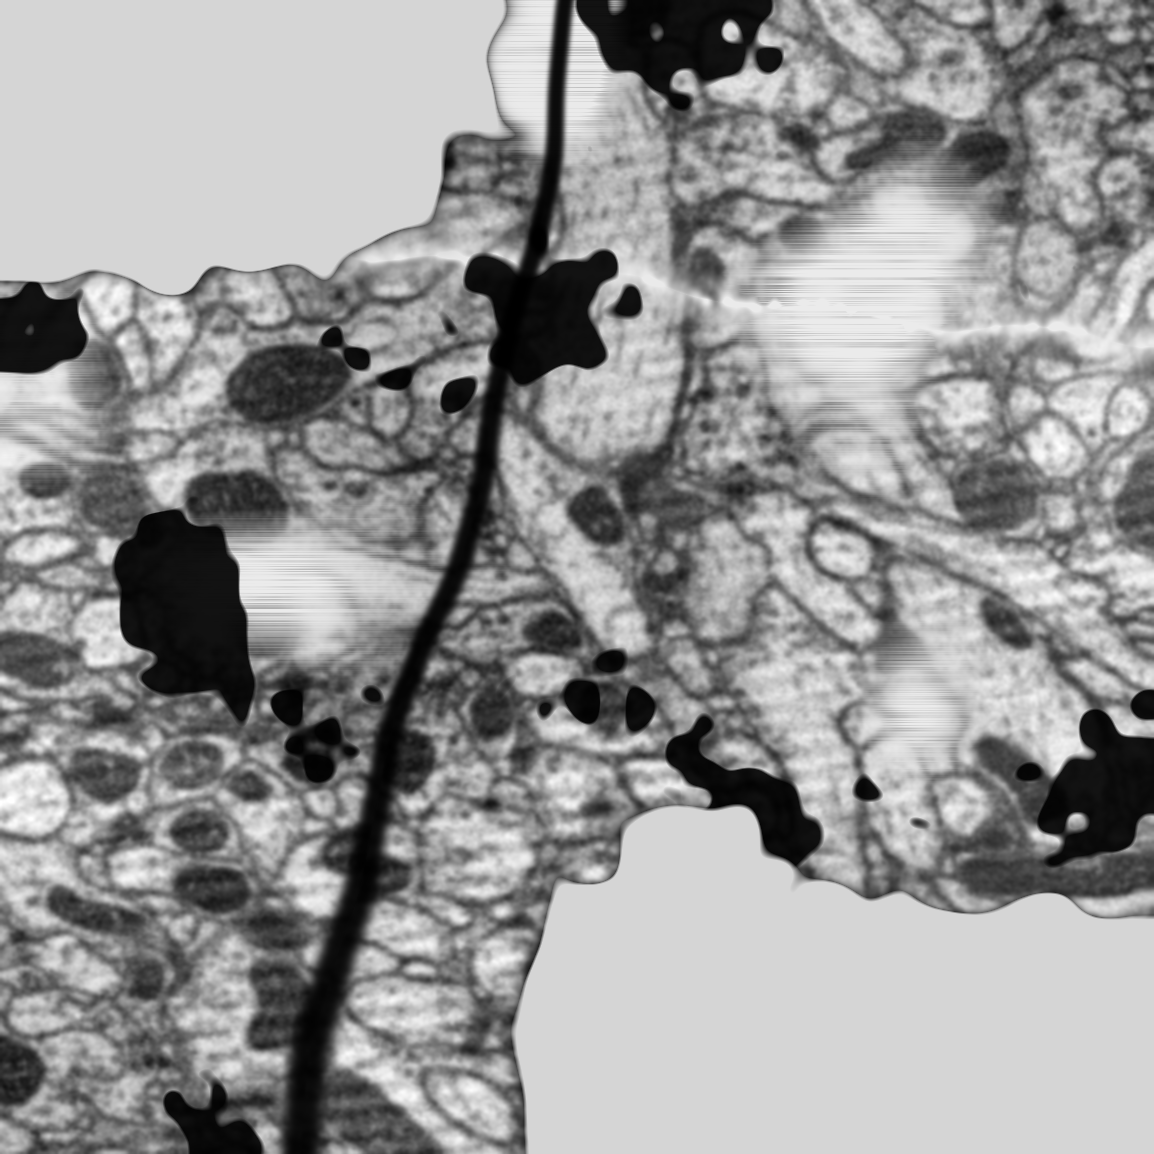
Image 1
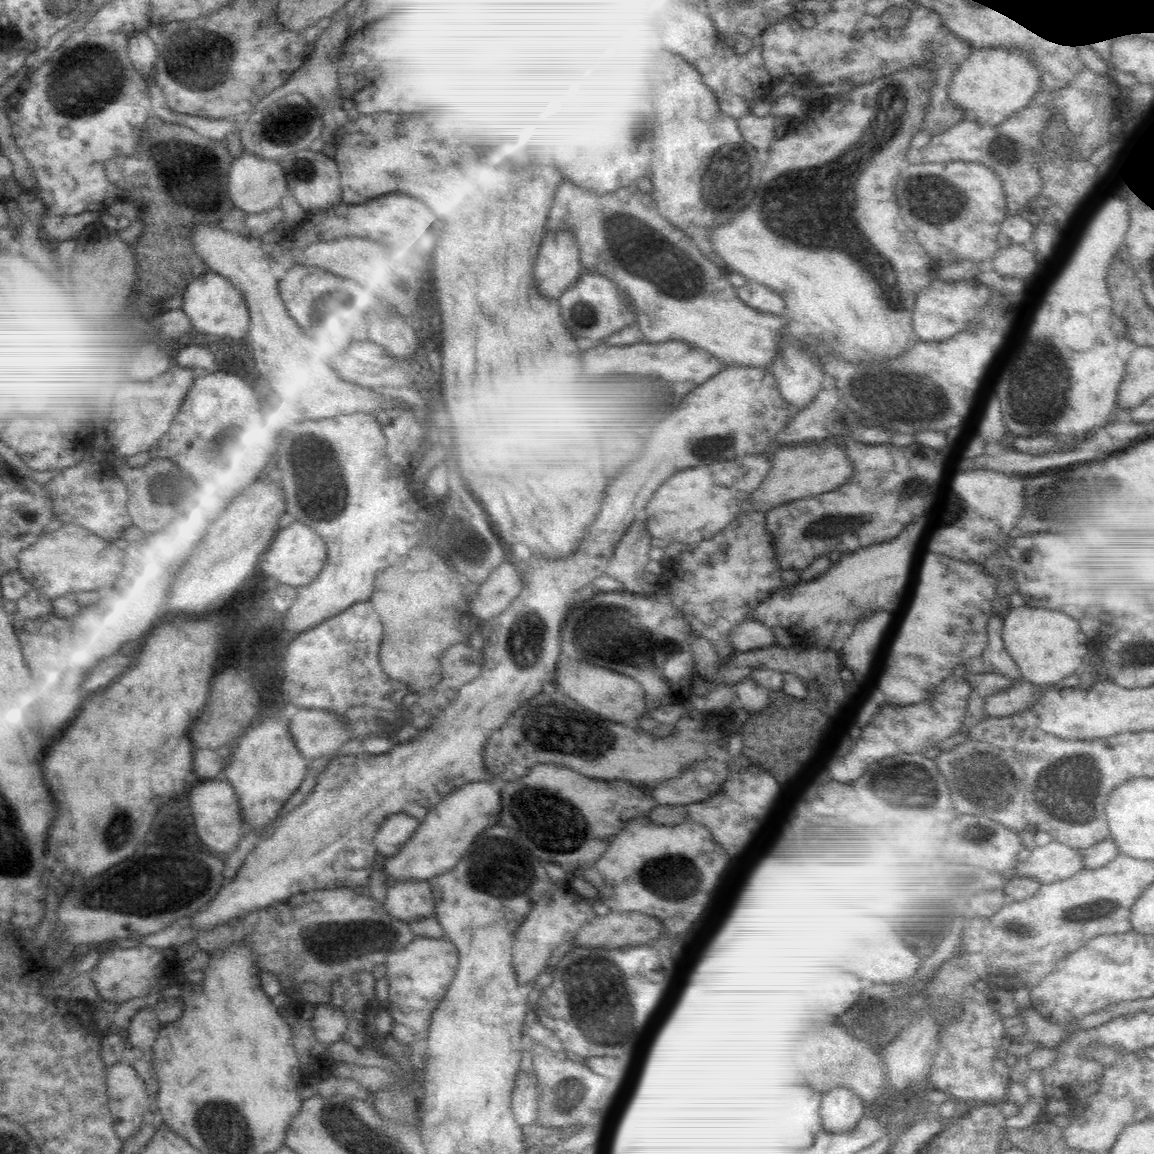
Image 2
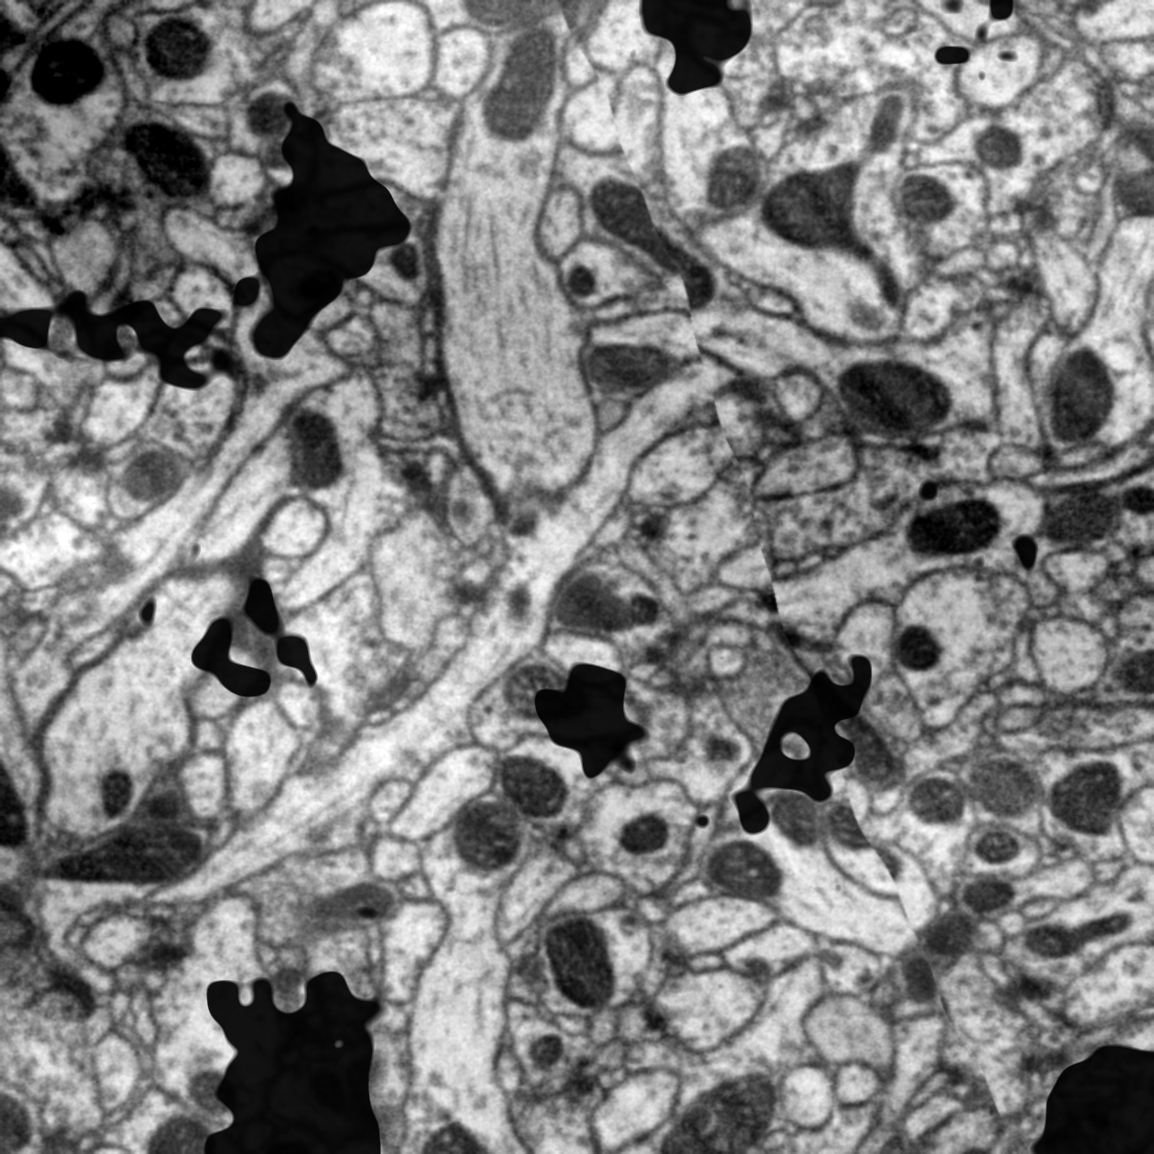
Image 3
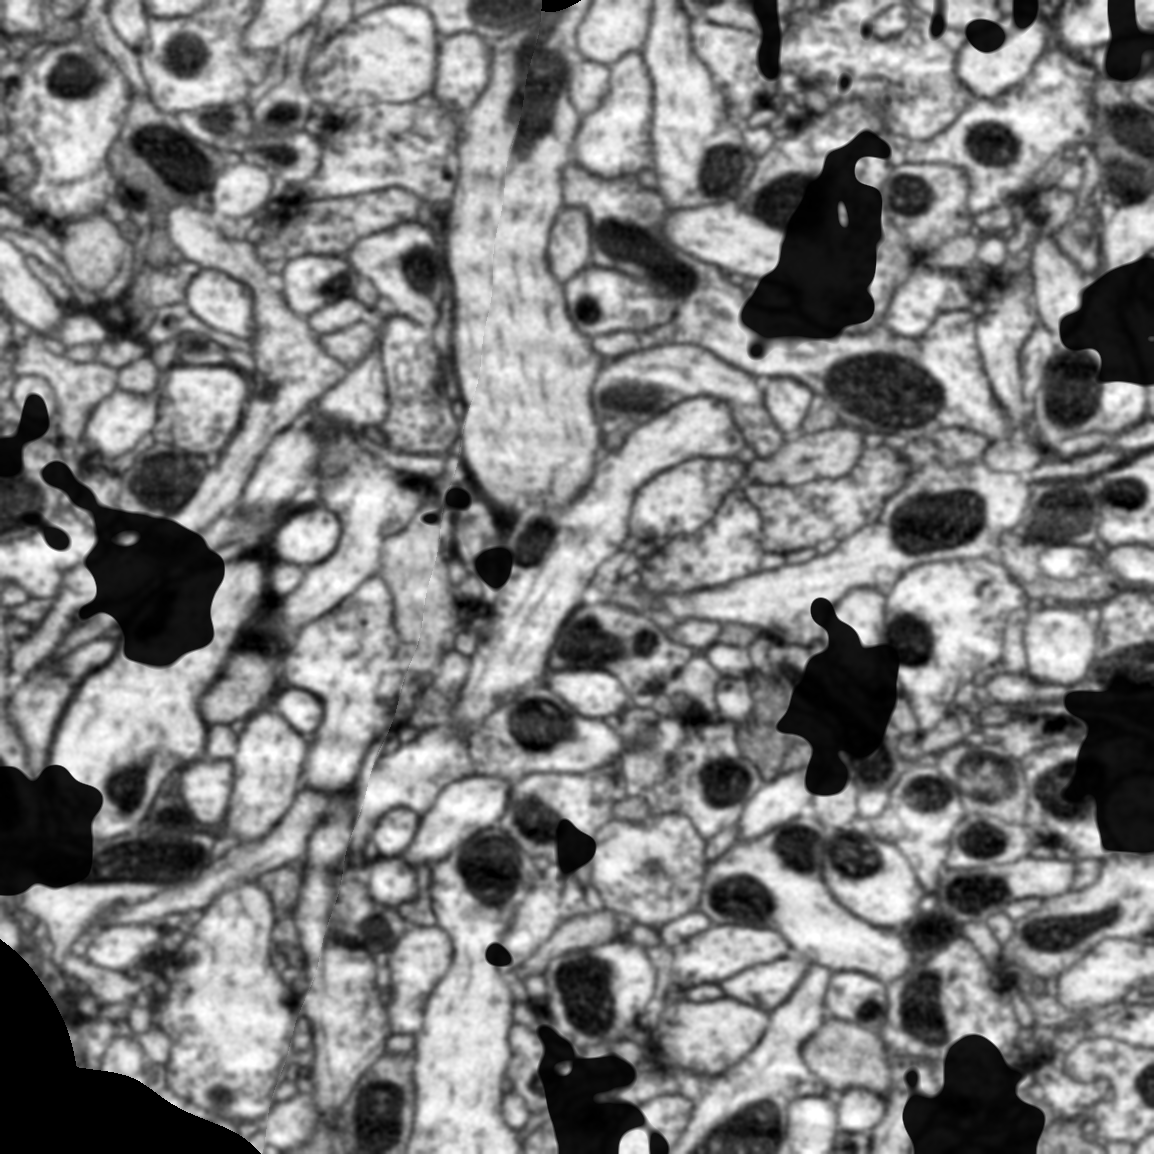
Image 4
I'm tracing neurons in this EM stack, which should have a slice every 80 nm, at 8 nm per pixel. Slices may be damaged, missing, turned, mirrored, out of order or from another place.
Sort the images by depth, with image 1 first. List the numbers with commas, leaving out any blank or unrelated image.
1, 4, 3, 2

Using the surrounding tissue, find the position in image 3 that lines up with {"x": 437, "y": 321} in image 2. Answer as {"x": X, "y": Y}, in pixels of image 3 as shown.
{"x": 435, "y": 292}

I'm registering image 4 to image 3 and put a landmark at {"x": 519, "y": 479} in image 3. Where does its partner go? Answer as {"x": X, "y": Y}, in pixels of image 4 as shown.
{"x": 523, "y": 510}

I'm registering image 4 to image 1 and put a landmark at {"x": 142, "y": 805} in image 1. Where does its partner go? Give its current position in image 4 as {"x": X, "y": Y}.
{"x": 1029, "y": 814}

